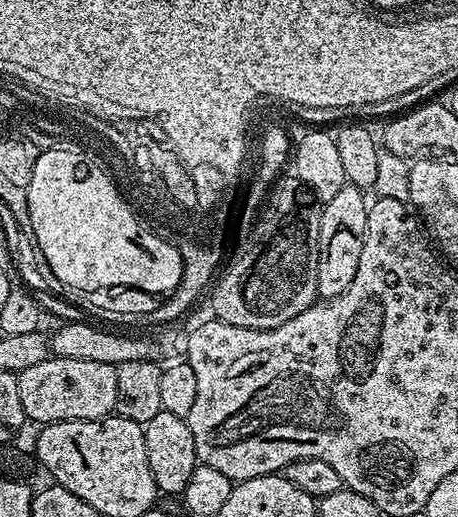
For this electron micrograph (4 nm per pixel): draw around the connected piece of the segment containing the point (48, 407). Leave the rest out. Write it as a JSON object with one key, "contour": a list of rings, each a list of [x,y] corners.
{"contour":[[[49,355],[38,366],[22,370],[18,374],[18,386],[22,410],[26,410],[29,421],[37,420],[40,426],[67,420],[100,420],[116,412],[118,374],[114,364]]]}

